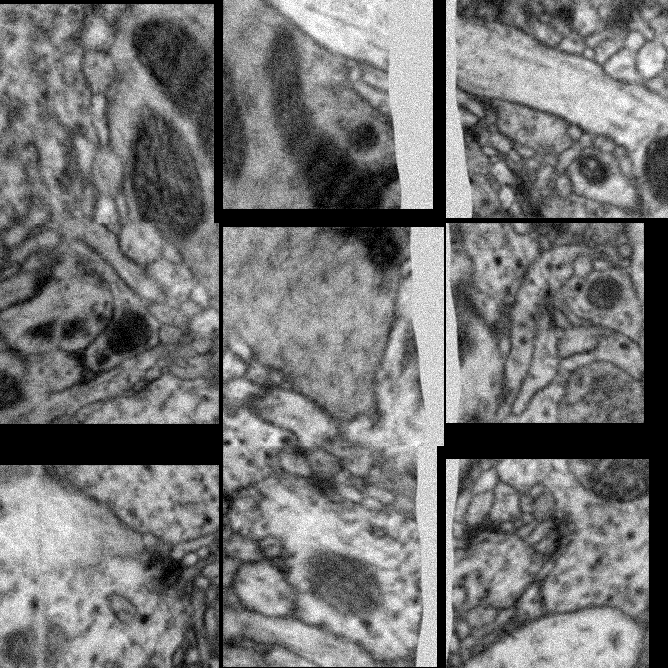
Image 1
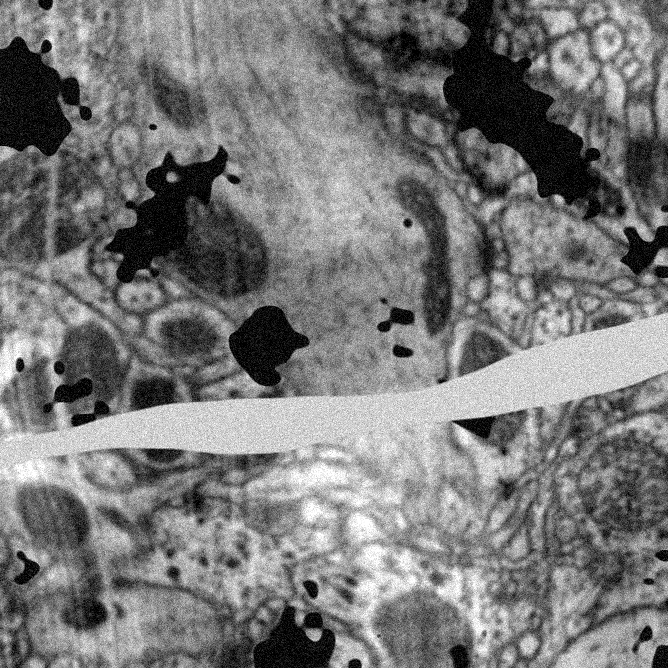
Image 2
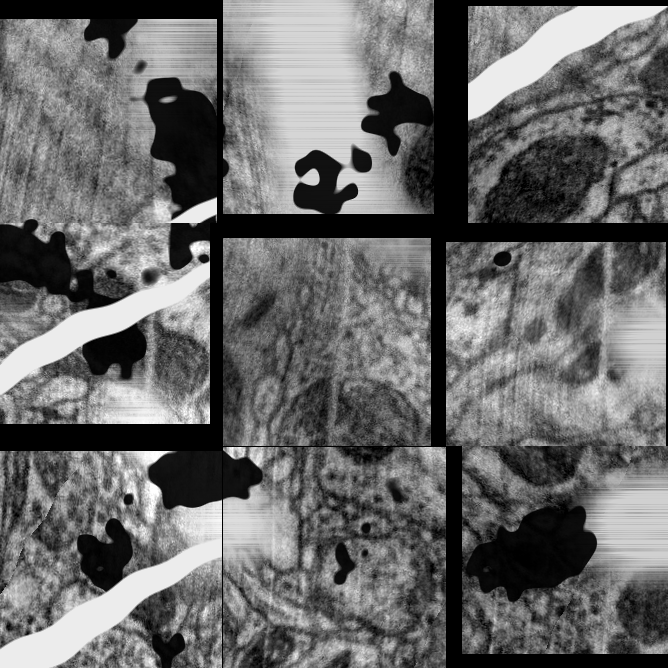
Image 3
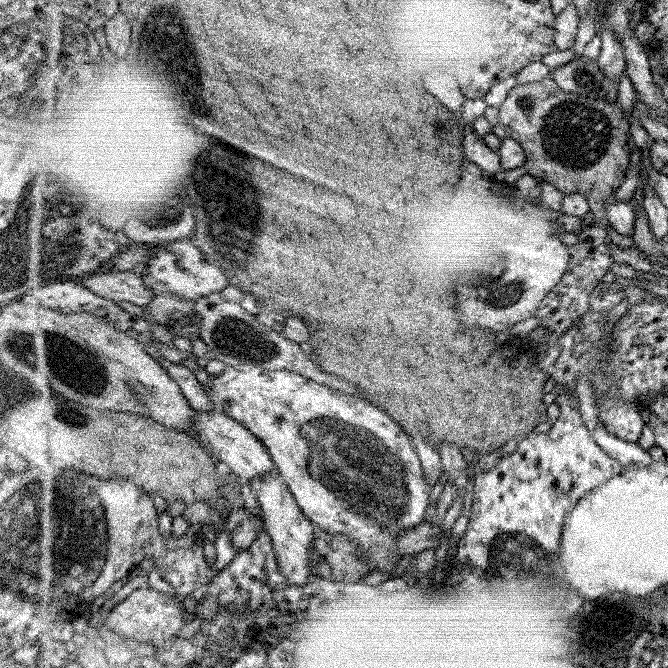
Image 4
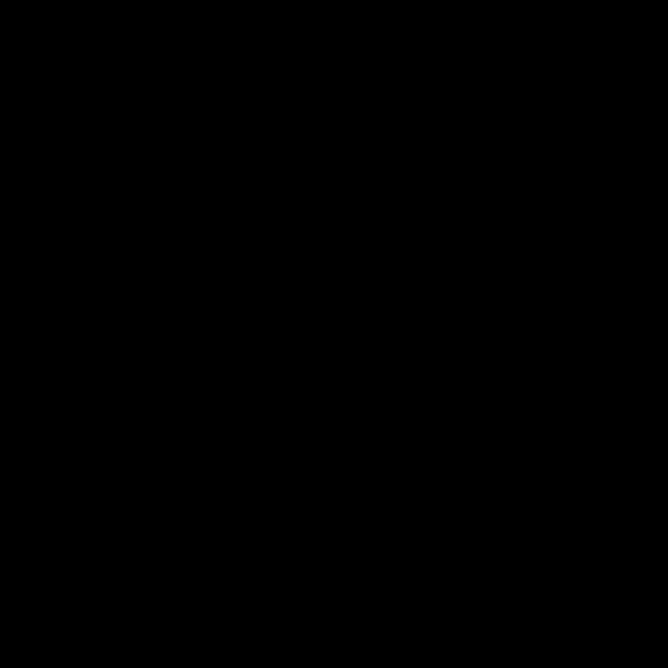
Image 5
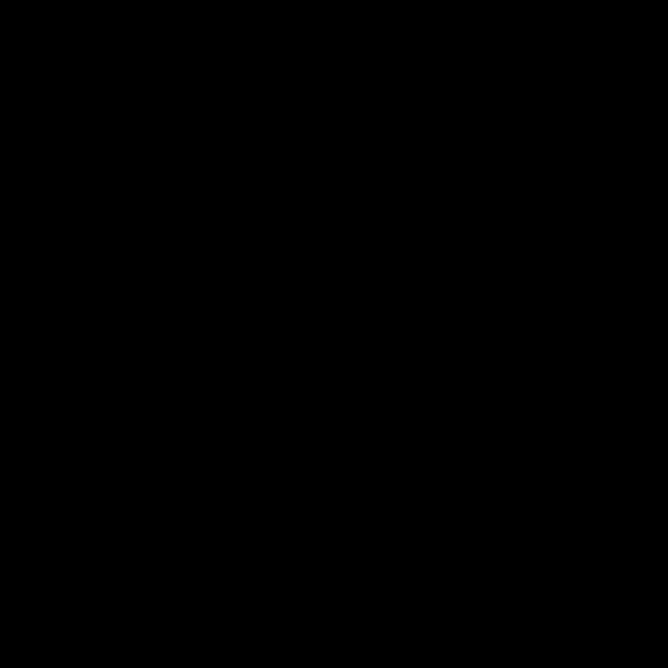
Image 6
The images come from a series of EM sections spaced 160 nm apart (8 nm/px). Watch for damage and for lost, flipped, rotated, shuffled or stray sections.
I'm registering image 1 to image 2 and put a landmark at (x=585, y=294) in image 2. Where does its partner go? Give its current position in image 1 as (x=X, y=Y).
(x=574, y=254)

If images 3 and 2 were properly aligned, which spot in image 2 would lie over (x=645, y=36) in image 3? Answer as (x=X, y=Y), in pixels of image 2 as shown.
(x=309, y=489)

